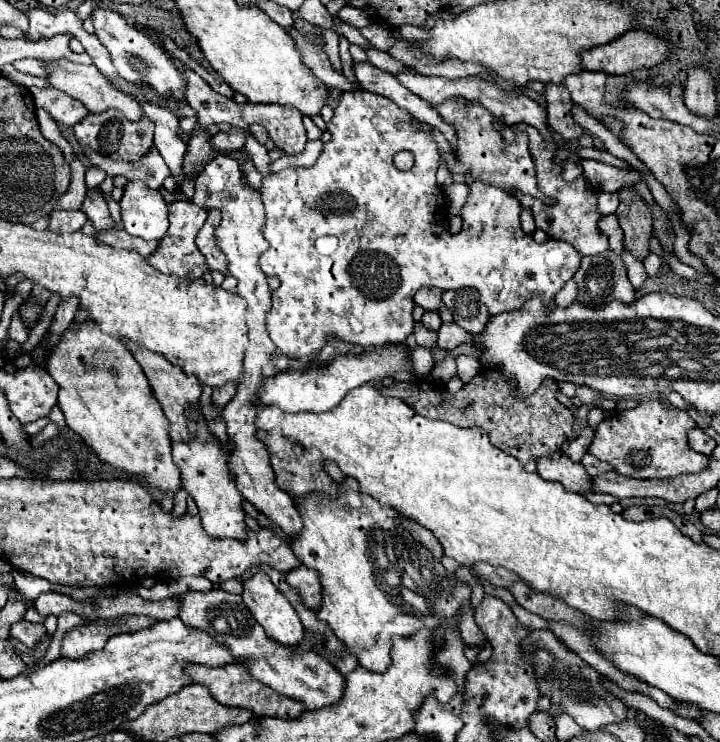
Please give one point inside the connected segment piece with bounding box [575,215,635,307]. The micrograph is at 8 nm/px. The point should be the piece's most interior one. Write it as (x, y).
(601, 279)

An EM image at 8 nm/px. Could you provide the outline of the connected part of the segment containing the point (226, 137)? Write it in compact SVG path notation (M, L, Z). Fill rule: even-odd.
M231 127L229 131L221 131L217 133L213 139L211 139L211 145L219 151L227 151L227 149L241 149L245 145L245 137L247 137L247 131L245 129L237 129L237 127Z

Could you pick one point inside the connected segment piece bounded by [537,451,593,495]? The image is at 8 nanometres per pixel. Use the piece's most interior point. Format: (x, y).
(573, 477)

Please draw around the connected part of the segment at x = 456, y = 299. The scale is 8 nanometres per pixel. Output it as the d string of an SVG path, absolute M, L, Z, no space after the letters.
M473 289L445 291L443 303L451 309L453 321L471 335L481 333L485 323L489 321L487 307L485 307L485 303L481 303L477 291L473 291Z

